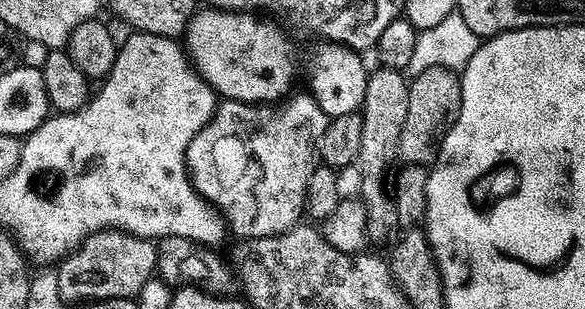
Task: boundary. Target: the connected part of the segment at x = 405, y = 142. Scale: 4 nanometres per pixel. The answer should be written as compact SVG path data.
M433 67L412 76L407 101L407 121L403 121L403 133L399 133L397 153L402 164L420 163L432 165L441 152L441 141L459 117L461 108L461 81L456 70Z

